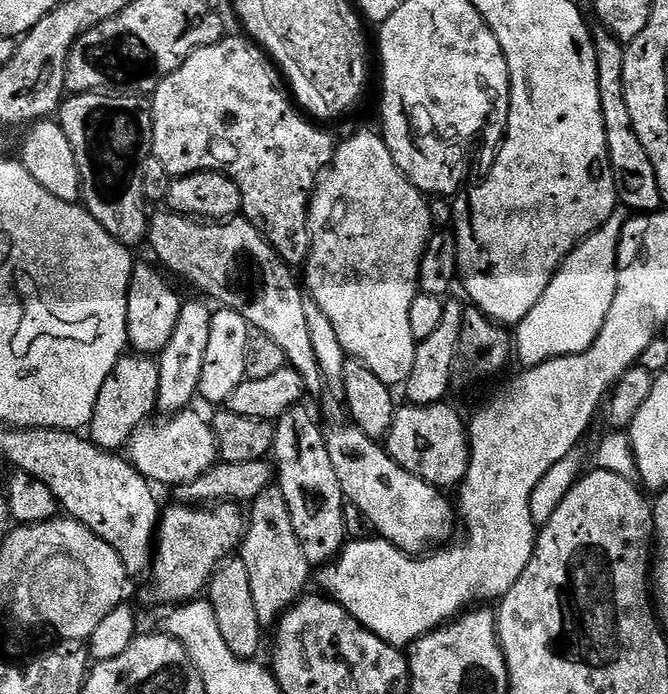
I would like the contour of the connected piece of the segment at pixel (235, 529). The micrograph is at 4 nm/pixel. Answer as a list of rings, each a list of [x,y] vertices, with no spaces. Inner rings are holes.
[[[184,502],[177,505],[177,508],[163,509],[154,537],[156,600],[167,606],[197,599],[207,589],[220,563],[241,547],[246,531],[246,512],[239,503],[220,502],[213,508],[189,506]]]

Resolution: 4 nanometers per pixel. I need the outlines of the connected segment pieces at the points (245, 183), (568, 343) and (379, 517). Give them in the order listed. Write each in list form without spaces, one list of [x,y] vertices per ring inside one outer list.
[[[225,35],[224,39],[210,46],[194,50],[194,54],[190,54],[190,58],[186,58],[186,62],[151,93],[154,118],[152,155],[160,159],[162,166],[166,166],[174,178],[195,172],[226,170],[242,190],[247,215],[259,225],[276,247],[276,252],[288,265],[304,266],[312,248],[308,208],[312,205],[312,194],[322,179],[322,173],[331,165],[334,140],[332,144],[331,138],[322,129],[315,128],[307,115],[296,113],[297,105],[287,91],[284,93],[280,89],[281,73],[263,47],[247,35],[232,35]]]
[[[620,206],[612,213],[610,219],[596,232],[591,232],[583,242],[566,257],[556,277],[546,286],[546,294],[538,298],[534,310],[526,314],[521,324],[514,328],[514,352],[520,356],[521,365],[531,366],[541,364],[547,360],[553,360],[559,356],[569,356],[585,352],[598,338],[602,330],[602,322],[606,322],[606,314],[610,314],[610,306],[614,302],[616,293],[616,255],[618,254],[618,242],[620,231],[624,229],[624,223],[630,219],[629,209]]]
[[[353,422],[336,424],[332,429],[329,427],[326,439],[330,462],[334,462],[334,474],[338,474],[345,501],[358,506],[377,537],[388,540],[395,548],[409,554],[423,553],[428,540],[436,544],[432,546],[440,546],[453,539],[452,527],[455,524],[457,527],[458,512],[453,501],[451,504],[441,489],[398,466],[387,447],[371,440]]]

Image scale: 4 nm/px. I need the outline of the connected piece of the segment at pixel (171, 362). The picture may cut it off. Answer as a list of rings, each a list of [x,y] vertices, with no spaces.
[[[185,299],[181,303],[178,323],[174,325],[174,335],[170,337],[170,342],[166,342],[164,351],[159,353],[160,382],[156,406],[161,413],[185,411],[191,405],[188,403],[192,399],[194,401],[197,399],[202,382],[202,365],[206,359],[206,349],[210,338],[210,322],[214,311],[213,305],[207,299],[204,300]]]

